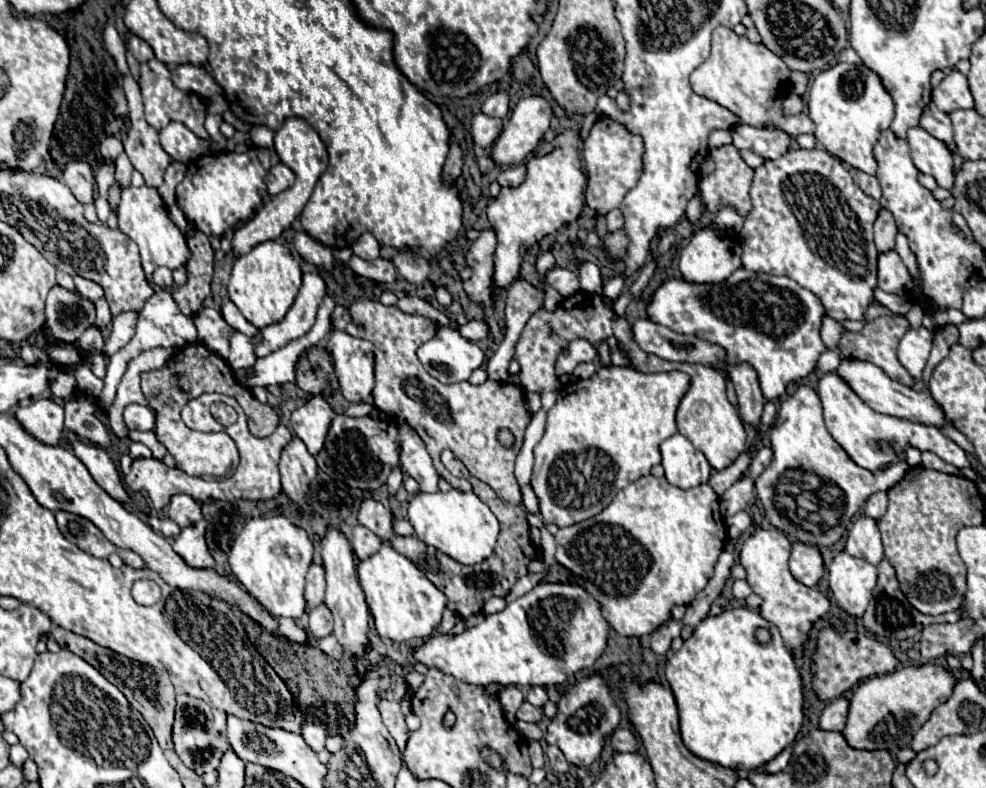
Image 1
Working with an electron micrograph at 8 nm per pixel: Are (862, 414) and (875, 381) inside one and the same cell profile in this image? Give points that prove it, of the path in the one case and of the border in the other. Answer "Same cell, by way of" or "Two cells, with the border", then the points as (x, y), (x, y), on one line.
Two cells, with the border (835, 373), (837, 373), (841, 380), (845, 380), (849, 388), (852, 388), (853, 392), (873, 410), (881, 414), (906, 418), (908, 421), (918, 423)

